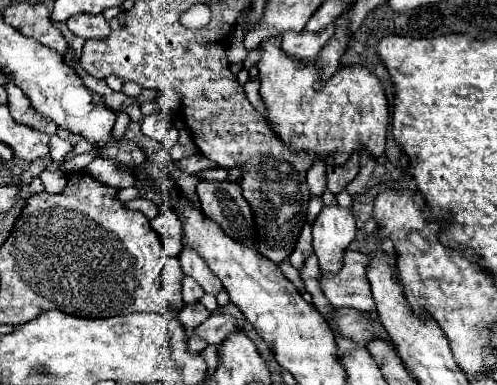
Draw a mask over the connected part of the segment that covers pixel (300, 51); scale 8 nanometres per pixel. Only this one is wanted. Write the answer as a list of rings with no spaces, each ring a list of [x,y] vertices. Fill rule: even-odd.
[[[331,23],[329,27],[325,27],[319,33],[307,33],[307,31],[287,31],[283,33],[283,51],[299,57],[299,59],[307,59],[307,61],[315,61],[317,55],[321,53],[321,49],[335,37],[335,25]]]

